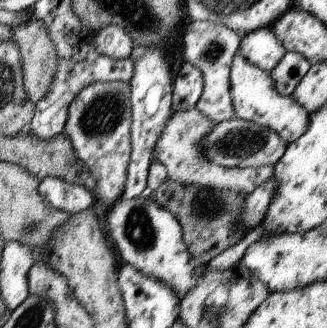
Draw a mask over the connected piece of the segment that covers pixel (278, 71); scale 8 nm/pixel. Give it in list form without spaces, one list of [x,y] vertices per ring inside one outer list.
[[[286,52],[279,65],[270,72],[276,90],[284,96],[292,96],[311,64],[298,53]]]

